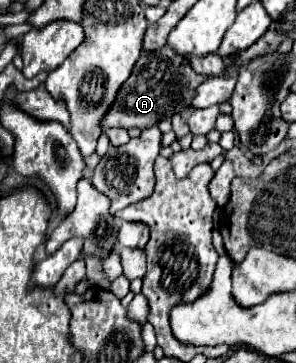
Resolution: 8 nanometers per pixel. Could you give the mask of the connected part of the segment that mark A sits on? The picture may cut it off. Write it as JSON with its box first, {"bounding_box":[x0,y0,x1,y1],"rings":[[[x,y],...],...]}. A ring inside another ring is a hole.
{"bounding_box":[102,46,210,130],"rings":[[[164,46],[162,50],[154,50],[154,52],[142,50],[130,78],[122,84],[122,90],[118,90],[118,98],[114,100],[114,106],[110,106],[110,110],[104,114],[102,130],[114,126],[148,128],[148,126],[156,126],[164,118],[170,120],[170,116],[180,114],[190,106],[194,98],[194,90],[208,78],[210,76],[198,74],[190,66],[190,60],[178,58],[178,54],[170,50],[170,46]]]}

